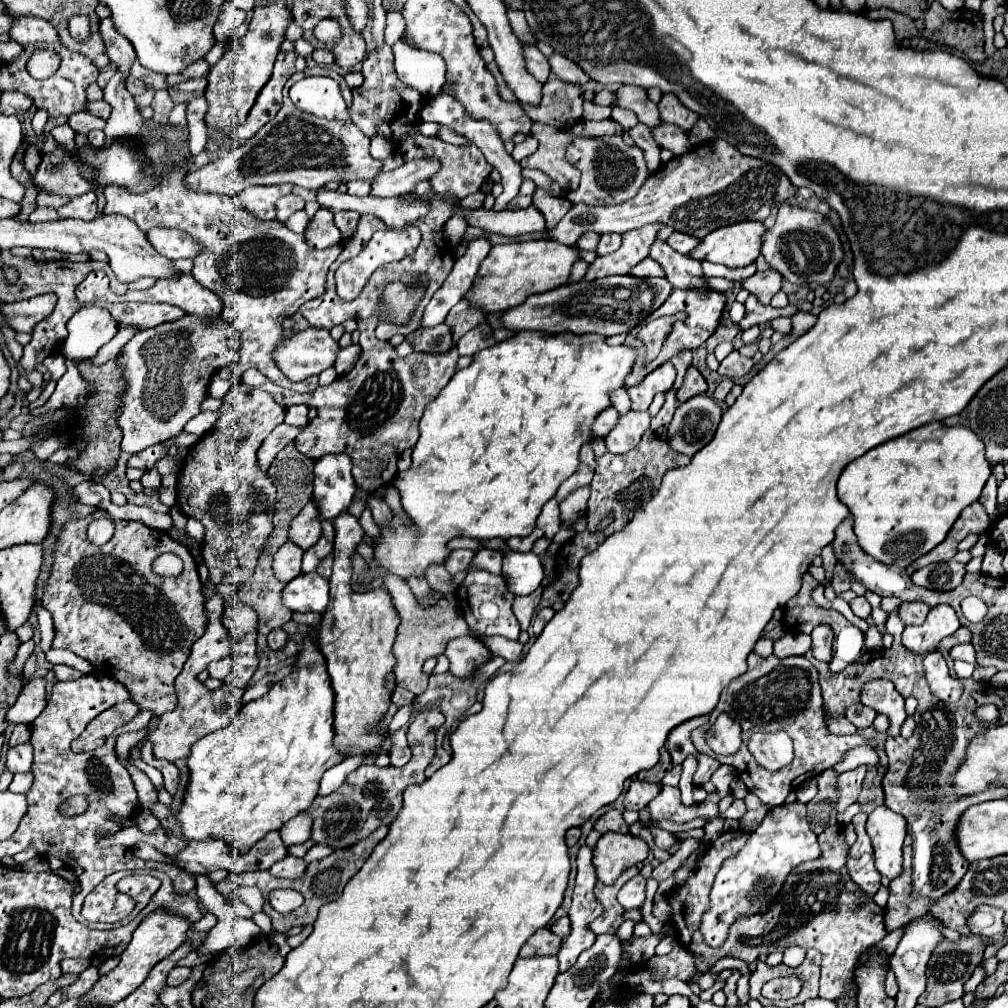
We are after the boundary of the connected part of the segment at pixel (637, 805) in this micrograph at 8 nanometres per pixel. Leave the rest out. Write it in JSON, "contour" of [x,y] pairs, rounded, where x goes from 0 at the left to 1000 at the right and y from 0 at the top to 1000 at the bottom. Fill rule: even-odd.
{"contour":[[[627,775],[619,789],[619,803],[625,803],[625,805],[639,803],[653,789],[653,785],[655,785],[655,779]]]}

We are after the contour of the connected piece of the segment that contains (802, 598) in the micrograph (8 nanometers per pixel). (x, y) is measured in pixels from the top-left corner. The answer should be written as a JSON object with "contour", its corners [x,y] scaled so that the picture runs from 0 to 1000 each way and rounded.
{"contour":[[[800,568],[796,574],[796,584],[778,602],[780,624],[804,630],[810,621],[817,618],[817,620],[823,620],[829,630],[833,630],[833,626],[839,624],[843,618],[831,606],[817,604],[806,596],[806,586],[810,580],[812,576],[804,568]]]}

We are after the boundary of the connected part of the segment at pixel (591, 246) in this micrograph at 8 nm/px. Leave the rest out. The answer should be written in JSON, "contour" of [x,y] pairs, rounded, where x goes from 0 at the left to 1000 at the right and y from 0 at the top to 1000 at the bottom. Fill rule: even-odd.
{"contour":[[[579,231],[579,233],[575,233],[575,237],[571,239],[571,243],[573,243],[575,247],[589,249],[591,243],[593,243],[593,239],[595,239],[595,233],[591,233],[591,231]]]}

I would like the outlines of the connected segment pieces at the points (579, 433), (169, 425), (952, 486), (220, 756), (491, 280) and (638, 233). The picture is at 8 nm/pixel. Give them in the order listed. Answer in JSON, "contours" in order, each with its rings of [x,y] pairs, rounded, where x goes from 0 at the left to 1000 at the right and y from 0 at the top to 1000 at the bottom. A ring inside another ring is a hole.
{"contours":[[[[514,328],[510,334],[506,334],[498,340],[492,340],[486,346],[472,350],[468,362],[462,366],[454,366],[452,372],[444,378],[444,382],[437,388],[437,392],[425,400],[421,414],[417,416],[417,436],[415,436],[411,449],[409,449],[409,463],[405,467],[395,469],[391,475],[393,485],[397,487],[397,493],[399,493],[397,499],[399,499],[399,505],[405,513],[405,519],[397,511],[391,511],[389,521],[381,521],[381,525],[377,525],[377,533],[371,537],[371,559],[367,561],[367,568],[361,574],[357,574],[357,580],[365,580],[373,572],[381,572],[383,568],[391,568],[391,570],[399,572],[401,576],[405,576],[405,572],[421,572],[425,561],[440,561],[440,557],[446,551],[444,539],[452,533],[468,533],[468,535],[496,533],[500,537],[506,533],[524,533],[528,529],[528,525],[532,523],[532,515],[534,515],[540,499],[544,495],[548,495],[552,491],[552,485],[556,483],[556,479],[562,477],[573,465],[573,459],[575,459],[573,449],[575,449],[577,439],[581,439],[585,434],[585,422],[591,416],[591,412],[595,410],[595,406],[605,404],[603,388],[619,384],[619,374],[625,370],[629,354],[631,354],[629,346],[625,346],[621,342],[605,344],[599,340],[599,334],[591,332],[591,330],[544,332],[538,328]]],[[[185,313],[183,316],[135,330],[117,354],[117,362],[123,364],[127,378],[117,416],[123,430],[121,447],[135,451],[145,443],[179,432],[183,422],[198,410],[208,374],[234,356],[238,356],[238,330],[220,314],[198,316]]],[[[921,420],[847,455],[831,475],[831,495],[847,513],[847,529],[855,547],[873,559],[899,564],[905,557],[923,549],[938,535],[954,505],[970,497],[980,473],[982,459],[976,453],[976,439],[964,430],[964,426],[954,422],[938,424],[935,420]]],[[[302,634],[302,644],[298,646],[294,656],[294,666],[290,666],[278,678],[270,680],[270,684],[262,691],[244,697],[228,719],[200,731],[200,735],[190,739],[190,745],[185,753],[188,773],[183,785],[181,799],[175,805],[175,814],[179,816],[183,832],[218,832],[226,836],[232,848],[246,846],[246,842],[254,834],[262,832],[262,828],[270,824],[278,824],[278,820],[286,813],[294,811],[310,799],[321,765],[341,753],[331,743],[329,733],[331,686],[317,644],[308,634]]],[[[516,239],[504,243],[488,243],[460,297],[464,297],[464,303],[476,307],[482,313],[500,311],[500,307],[516,303],[516,299],[528,291],[540,291],[544,287],[552,287],[554,283],[562,283],[565,265],[571,257],[573,249],[554,239]]],[[[641,223],[617,233],[617,243],[605,253],[591,255],[579,273],[581,279],[605,275],[605,273],[623,273],[625,267],[645,253],[645,243],[651,237],[651,231],[657,223]]]]}

